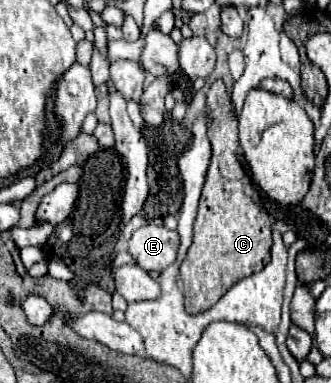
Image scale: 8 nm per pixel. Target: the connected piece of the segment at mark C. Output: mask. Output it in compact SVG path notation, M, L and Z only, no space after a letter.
M215 80L207 92L207 114L207 138L213 154L193 226L193 244L179 270L185 286L185 308L191 314L205 312L235 282L259 272L267 264L271 248L271 218L239 162L237 114L223 80Z

